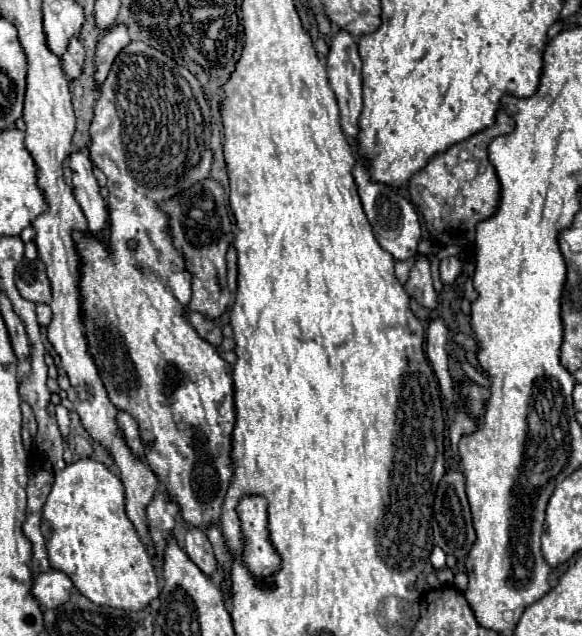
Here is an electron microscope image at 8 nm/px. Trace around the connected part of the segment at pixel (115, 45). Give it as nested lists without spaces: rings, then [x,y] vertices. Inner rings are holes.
[[[117,25],[113,27],[99,43],[97,43],[97,49],[95,49],[95,85],[101,87],[109,69],[111,69],[111,63],[113,59],[117,57],[117,53],[129,45],[129,33],[127,33],[127,27],[125,25]]]

